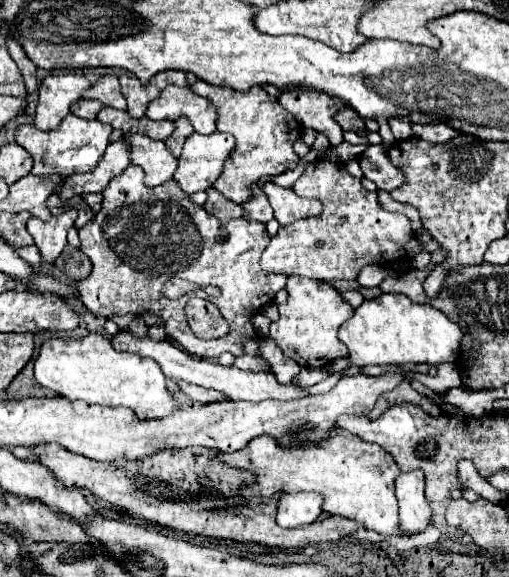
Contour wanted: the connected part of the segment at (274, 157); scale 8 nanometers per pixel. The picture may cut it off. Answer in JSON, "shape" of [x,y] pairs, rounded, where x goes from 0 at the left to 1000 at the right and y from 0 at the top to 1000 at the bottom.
{"shape":[[[385,137],[385,144],[377,144],[373,154],[413,172],[424,182],[428,227],[444,227],[464,237],[464,258],[452,269],[452,279],[440,282],[440,296],[420,317],[420,328],[428,328],[444,345],[475,355],[491,345],[495,338],[491,324],[499,314],[507,314],[511,307],[527,307],[527,303],[550,303],[582,289],[585,269],[578,265],[574,248],[585,241],[593,220],[515,151],[499,151],[487,161],[475,161],[452,151],[428,151],[397,137]]]}

